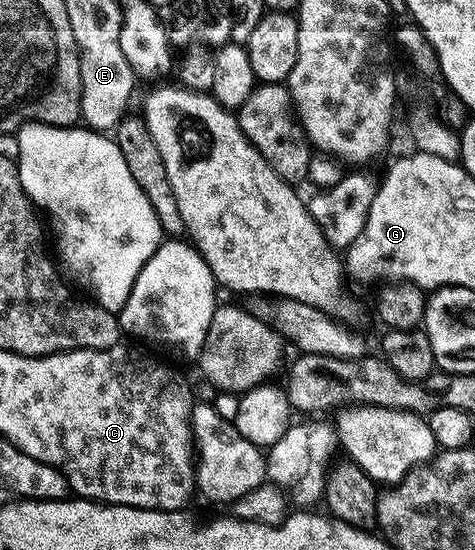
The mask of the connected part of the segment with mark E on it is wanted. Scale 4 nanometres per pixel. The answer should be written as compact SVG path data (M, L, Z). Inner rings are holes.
M119 40L113 46L89 46L80 52L77 87L81 90L79 115L82 123L93 132L110 133L128 111L127 103L135 92L135 84L137 85L136 74L129 62L125 62Z

